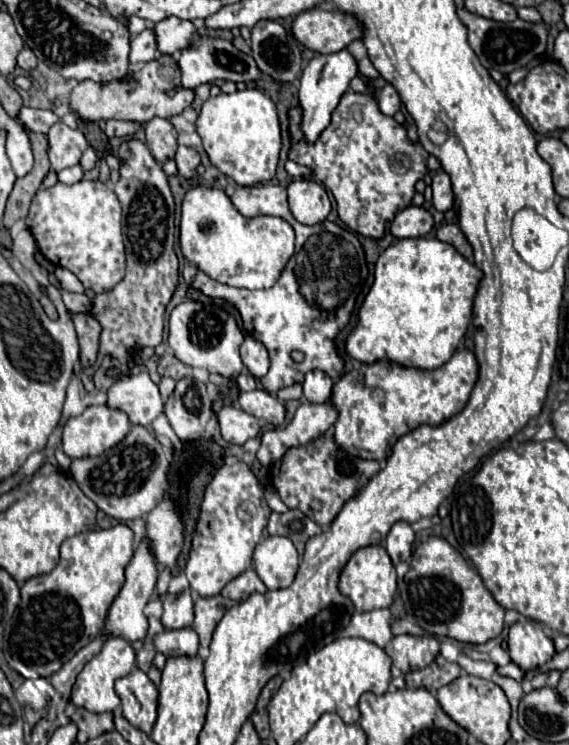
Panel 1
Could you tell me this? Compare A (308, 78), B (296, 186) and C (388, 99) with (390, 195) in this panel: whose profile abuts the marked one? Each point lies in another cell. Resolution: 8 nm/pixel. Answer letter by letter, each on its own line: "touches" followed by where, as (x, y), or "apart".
A: touches (325, 127)
B: touches (319, 183)
C: touches (379, 107)

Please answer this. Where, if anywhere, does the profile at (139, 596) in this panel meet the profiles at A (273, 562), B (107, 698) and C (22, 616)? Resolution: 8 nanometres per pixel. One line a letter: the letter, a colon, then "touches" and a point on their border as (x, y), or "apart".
A: apart
B: touches (124, 637)
C: touches (119, 591)

